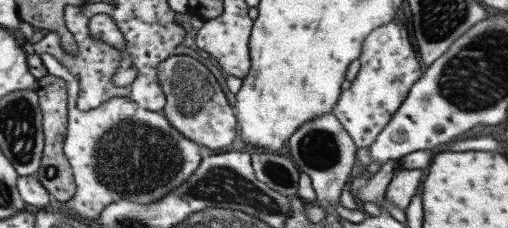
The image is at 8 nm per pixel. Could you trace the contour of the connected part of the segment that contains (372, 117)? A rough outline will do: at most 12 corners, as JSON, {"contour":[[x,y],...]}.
{"contour":[[405,27],[365,37],[333,109],[372,144],[422,74]]}

